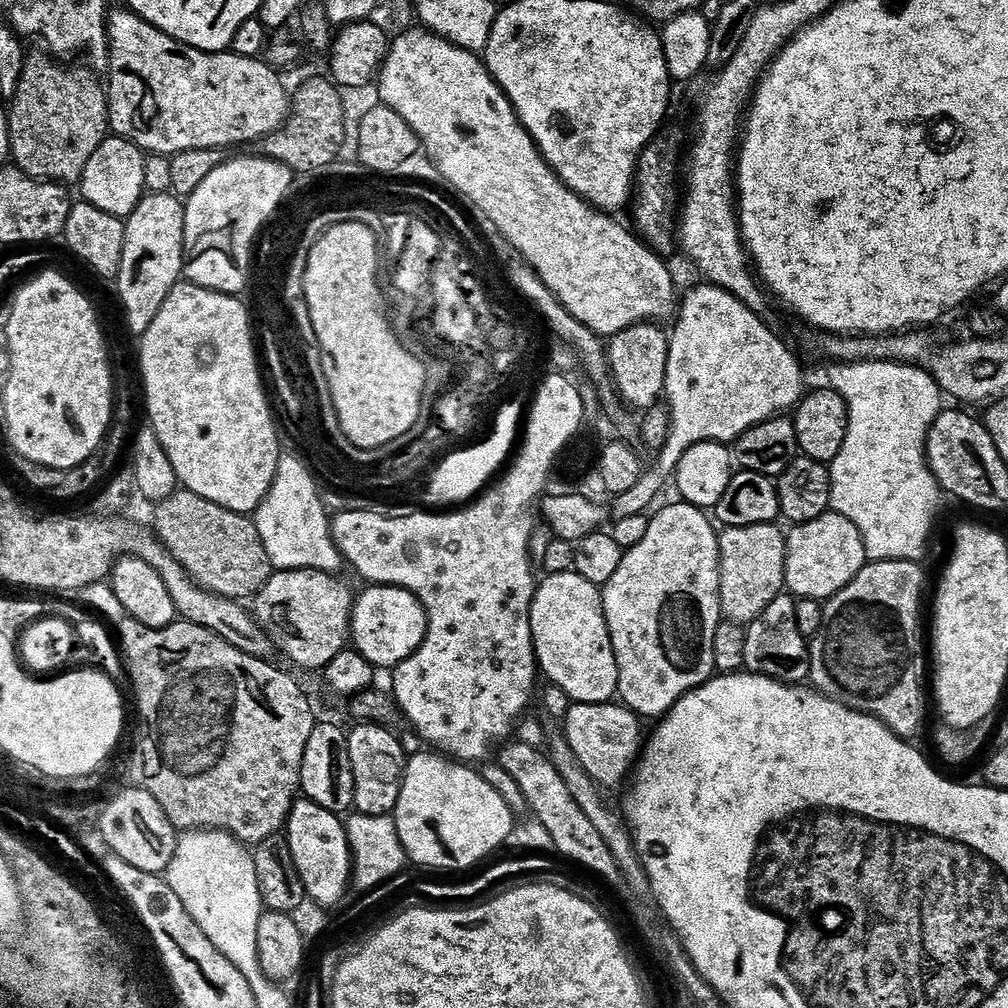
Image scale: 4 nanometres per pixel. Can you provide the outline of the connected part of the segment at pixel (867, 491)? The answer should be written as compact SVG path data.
M857 360L855 364L836 362L828 372L827 387L832 388L848 407L848 429L838 458L830 465L832 474L831 511L850 518L864 539L869 561L923 561L928 548L932 523L940 512L942 489L928 469L924 455L926 438L933 422L941 414L942 393L931 371L914 364L896 364L893 360Z

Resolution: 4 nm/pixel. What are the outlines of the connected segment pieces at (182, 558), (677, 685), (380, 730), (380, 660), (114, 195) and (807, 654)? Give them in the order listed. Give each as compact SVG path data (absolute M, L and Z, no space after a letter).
M177 490L155 508L156 539L188 571L188 577L199 588L240 602L245 599L243 596L255 597L272 576L272 560L266 554L255 519L240 516L187 490Z
M675 503L666 505L656 517L653 515L649 519L646 538L642 538L642 542L638 542L638 546L625 551L622 566L618 566L614 578L610 578L610 582L603 585L602 588L604 617L608 623L610 638L614 646L614 658L618 666L618 696L625 708L628 708L641 718L647 718L647 716L663 718L667 716L668 711L687 692L692 692L695 688L701 688L707 680L712 679L716 672L714 666L714 630L718 630L718 626L722 622L720 614L720 537L713 521L709 517L708 521L704 517L707 515L701 509L695 508L693 504Z
M360 722L356 729L348 732L348 749L350 750L350 766L354 774L354 808L361 816L392 816L402 790L404 781L404 765L406 755L400 740L391 731L391 727L371 722Z
M383 586L365 587L365 592L355 597L352 605L352 630L350 644L377 669L395 669L406 658L410 658L422 646L428 629L428 615L414 594L404 588Z
M115 134L94 150L90 162L86 162L86 170L78 181L78 189L87 203L98 206L98 210L106 210L106 214L114 214L126 218L139 206L146 195L144 186L145 153L136 144L122 139Z
M783 592L766 606L753 624L746 628L746 658L744 668L757 676L765 676L783 684L800 686L812 675L812 654L809 641L800 633L796 621L797 599L791 593Z

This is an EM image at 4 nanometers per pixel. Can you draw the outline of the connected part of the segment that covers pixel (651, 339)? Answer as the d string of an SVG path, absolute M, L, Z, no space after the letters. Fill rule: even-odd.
M652 322L637 324L611 337L608 342L608 368L624 404L631 409L647 410L655 407L663 397L666 358L669 356L667 331Z

